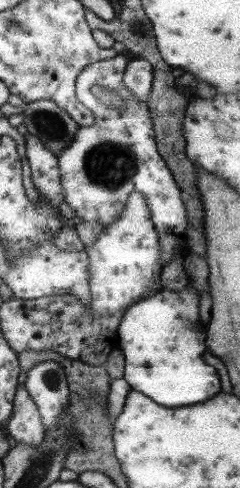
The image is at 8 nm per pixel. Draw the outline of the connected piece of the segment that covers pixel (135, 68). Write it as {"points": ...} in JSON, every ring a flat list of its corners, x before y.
{"points":[[139,57,127,64,123,85,137,100,137,103,148,103,153,82,154,67,145,58]]}

